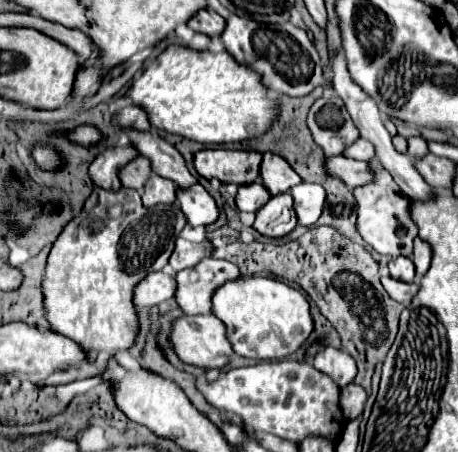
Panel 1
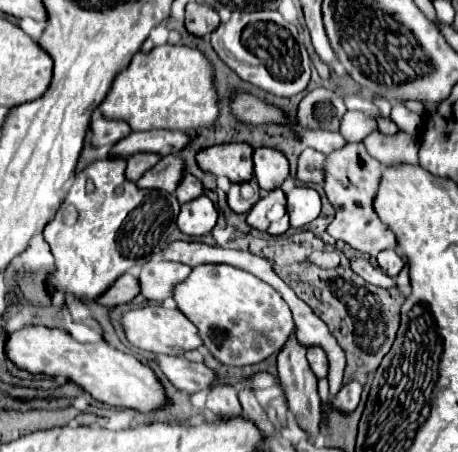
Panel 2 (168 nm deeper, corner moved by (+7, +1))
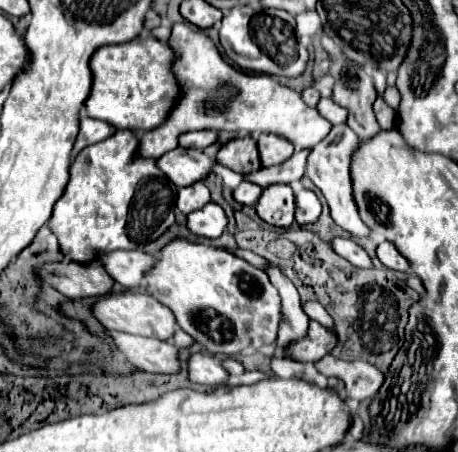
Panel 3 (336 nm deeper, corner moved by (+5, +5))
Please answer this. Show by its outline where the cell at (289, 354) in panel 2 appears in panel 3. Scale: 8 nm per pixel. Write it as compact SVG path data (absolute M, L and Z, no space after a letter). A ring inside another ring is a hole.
M272 262L266 268L266 274L270 282L278 288L280 298L282 298L282 320L278 326L278 346L284 348L286 344L290 344L290 340L296 340L296 338L300 340L302 336L306 336L308 316L302 312L298 290L290 282L290 278L282 274L282 270Z

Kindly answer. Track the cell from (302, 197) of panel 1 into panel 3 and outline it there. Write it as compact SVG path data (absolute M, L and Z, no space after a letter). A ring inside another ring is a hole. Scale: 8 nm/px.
M294 182L292 188L294 188L294 194L296 194L296 222L300 226L316 222L320 212L322 212L318 196L312 190L304 188L300 182Z

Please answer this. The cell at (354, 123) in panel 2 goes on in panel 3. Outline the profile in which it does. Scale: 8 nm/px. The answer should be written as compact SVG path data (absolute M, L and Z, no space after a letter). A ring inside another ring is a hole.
M320 98L320 102L318 102L316 108L332 124L344 124L346 122L346 110L342 106L334 104L330 98Z

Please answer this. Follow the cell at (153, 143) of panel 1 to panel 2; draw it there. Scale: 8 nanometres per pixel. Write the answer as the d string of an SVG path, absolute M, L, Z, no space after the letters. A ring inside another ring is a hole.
M184 172L182 174L182 180L180 180L178 188L176 188L176 198L180 200L180 204L184 204L188 200L194 200L200 194L202 194L200 180L196 176L192 176L190 172Z

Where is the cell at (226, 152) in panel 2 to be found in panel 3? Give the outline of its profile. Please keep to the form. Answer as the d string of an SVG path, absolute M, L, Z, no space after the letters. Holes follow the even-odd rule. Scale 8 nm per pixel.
M250 136L226 142L220 148L220 152L216 156L216 162L234 170L234 172L238 172L238 174L248 174L248 172L254 172L254 170L262 168L256 142Z

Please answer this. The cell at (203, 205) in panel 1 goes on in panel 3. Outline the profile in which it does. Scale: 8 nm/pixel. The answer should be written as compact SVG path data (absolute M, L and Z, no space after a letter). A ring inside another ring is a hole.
M210 202L206 208L192 212L188 216L188 228L194 234L204 238L218 238L226 230L226 224L228 224L228 218L224 210L214 202Z

